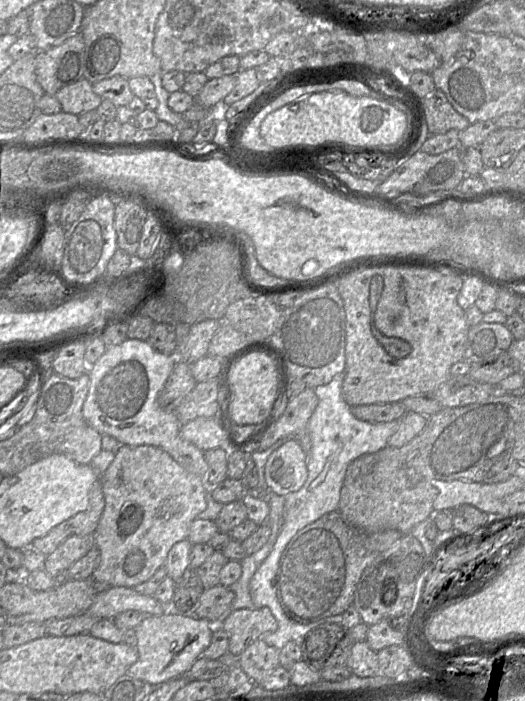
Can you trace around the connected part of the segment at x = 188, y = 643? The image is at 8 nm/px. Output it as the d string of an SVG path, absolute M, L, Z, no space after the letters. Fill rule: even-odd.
M167 610L158 615L145 616L134 630L136 634L137 660L130 666L127 674L153 685L161 685L167 681L181 677L190 670L194 662L202 656L203 652L210 645L214 625L193 614L182 614Z

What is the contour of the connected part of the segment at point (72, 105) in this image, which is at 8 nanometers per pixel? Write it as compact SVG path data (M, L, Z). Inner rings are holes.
M85 78L62 87L54 96L63 112L77 116L96 110L102 101L101 97L93 92L92 84Z

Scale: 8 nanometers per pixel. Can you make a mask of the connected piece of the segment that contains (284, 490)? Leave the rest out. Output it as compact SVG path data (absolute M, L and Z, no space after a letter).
M290 439L268 458L264 467L267 487L277 495L286 496L299 490L307 479L307 456L300 444Z

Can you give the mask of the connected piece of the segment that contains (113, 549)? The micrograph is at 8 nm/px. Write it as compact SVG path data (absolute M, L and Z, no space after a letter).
M120 445L106 471L100 476L105 506L93 534L100 562L90 580L98 588L134 587L149 578L164 565L170 549L186 540L192 522L207 507L202 478L186 471L167 452L150 445Z

